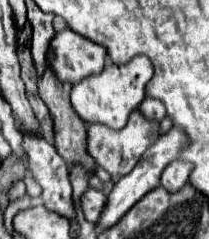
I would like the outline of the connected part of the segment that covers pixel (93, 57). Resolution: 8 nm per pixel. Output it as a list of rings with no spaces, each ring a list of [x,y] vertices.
[[[66,27],[54,35],[46,59],[48,67],[58,79],[62,79],[62,83],[74,85],[104,69],[106,49]]]

